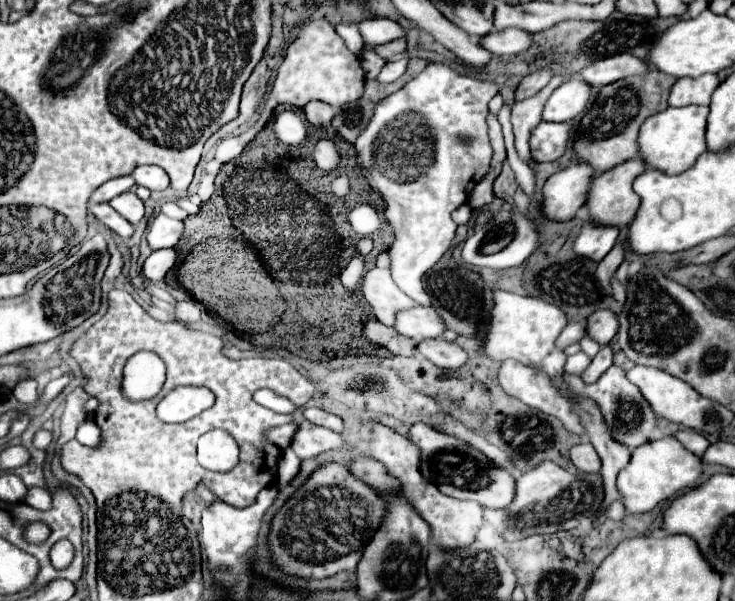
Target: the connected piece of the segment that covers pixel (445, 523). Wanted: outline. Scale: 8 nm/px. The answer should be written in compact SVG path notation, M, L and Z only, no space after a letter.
M376 423L374 425L374 437L370 439L366 455L382 461L388 469L388 473L402 483L402 495L418 509L422 519L428 521L432 529L432 539L434 545L444 547L444 549L456 549L456 547L466 547L474 541L476 533L482 527L482 507L476 501L458 501L454 497L446 497L438 491L438 487L426 479L422 479L420 473L420 457L418 457L418 447L414 447L406 437L394 433L392 429Z

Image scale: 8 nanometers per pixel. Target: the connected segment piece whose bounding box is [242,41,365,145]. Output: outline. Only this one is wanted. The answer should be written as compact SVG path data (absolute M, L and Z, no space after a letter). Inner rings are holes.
M290 45L286 47L286 57L282 65L278 67L278 75L274 79L272 91L264 103L262 115L254 127L250 127L242 135L242 143L246 145L272 117L272 111L280 103L294 105L302 109L308 101L324 101L334 107L342 107L350 102L360 99L364 90L364 71L361 67L360 58L344 45ZM334 61L334 63L332 63Z

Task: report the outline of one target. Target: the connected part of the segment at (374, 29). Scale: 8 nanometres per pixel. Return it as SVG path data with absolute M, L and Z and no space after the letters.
M366 19L360 23L360 33L368 45L382 45L406 35L404 27L390 19Z

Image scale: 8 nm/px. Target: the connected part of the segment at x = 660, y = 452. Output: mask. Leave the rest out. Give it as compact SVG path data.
M674 435L644 443L632 453L628 467L618 473L618 491L622 493L622 503L628 513L646 513L652 511L660 501L674 497L682 489L696 487L698 477L702 475L702 459L690 453Z

